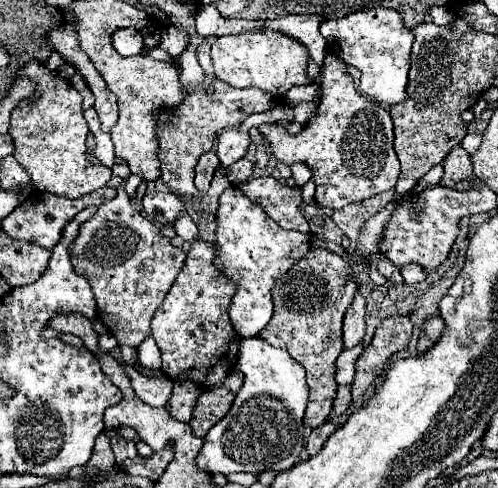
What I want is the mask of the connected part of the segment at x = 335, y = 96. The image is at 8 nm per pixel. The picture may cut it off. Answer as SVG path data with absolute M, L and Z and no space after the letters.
M327 53L325 57L323 97L317 115L303 127L303 131L293 137L283 126L265 123L259 125L257 131L269 141L277 161L285 165L301 161L313 171L317 185L315 201L325 209L336 210L359 203L393 189L397 183L399 159L393 151L391 115L379 107L379 103L369 101L355 91L351 77L345 73L345 63L333 53Z

